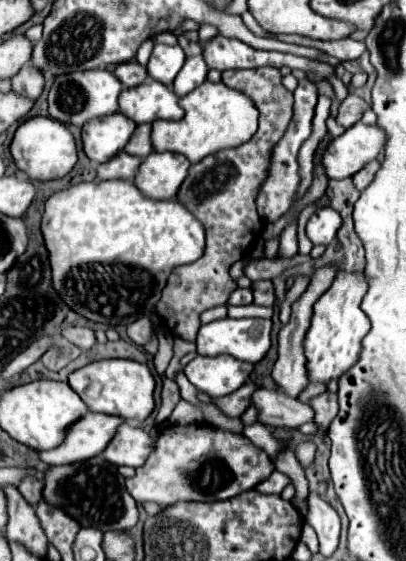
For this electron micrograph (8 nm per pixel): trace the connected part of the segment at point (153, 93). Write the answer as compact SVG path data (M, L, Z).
M146 80L144 84L140 86L134 86L134 88L128 88L122 92L120 96L120 112L128 118L132 118L134 122L138 124L144 124L144 122L154 122L154 120L182 120L184 116L184 110L180 108L178 104L178 96L172 88L168 88L166 84L162 82L156 82L156 80Z

